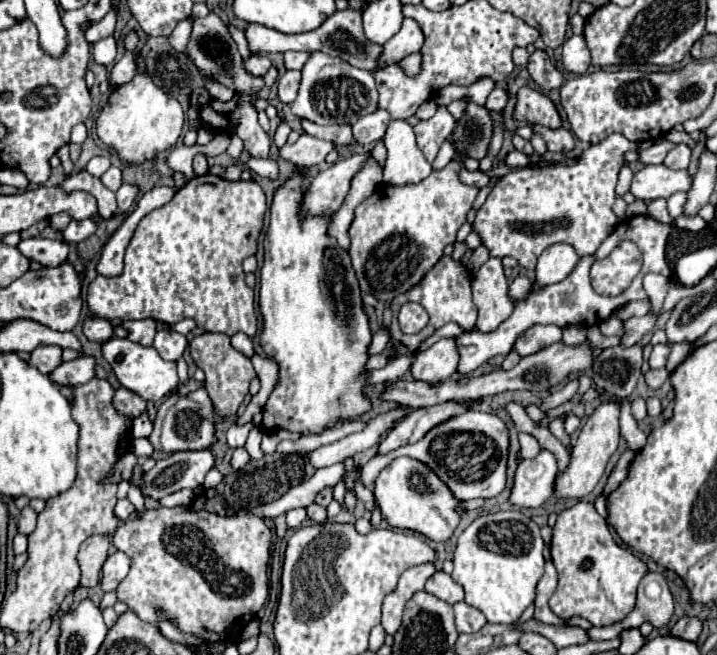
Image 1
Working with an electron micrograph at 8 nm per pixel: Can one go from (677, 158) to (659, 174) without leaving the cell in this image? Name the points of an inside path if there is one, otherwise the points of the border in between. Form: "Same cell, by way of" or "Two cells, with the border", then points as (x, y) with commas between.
Two cells, with the border (663, 164), (666, 165), (666, 167), (669, 167), (670, 169), (676, 171), (686, 170)

